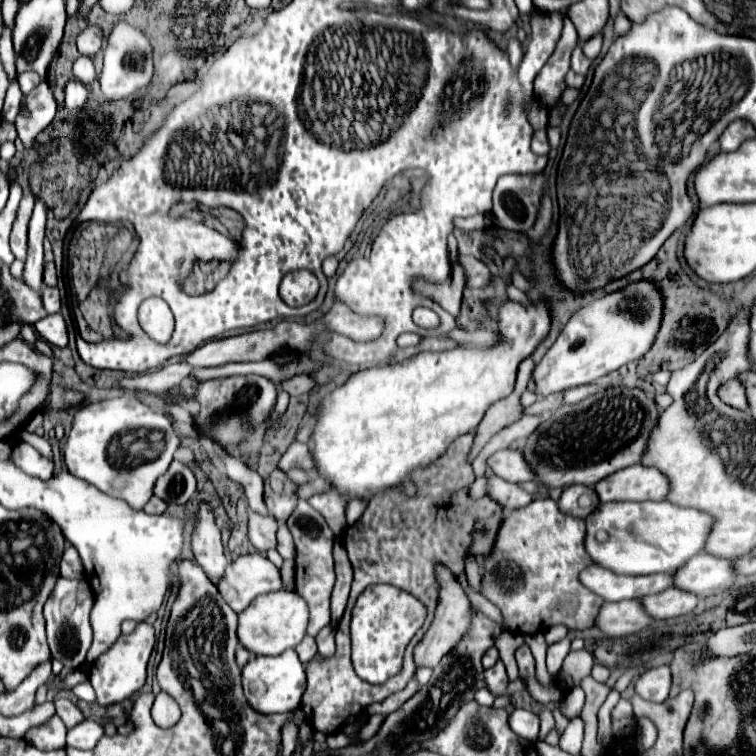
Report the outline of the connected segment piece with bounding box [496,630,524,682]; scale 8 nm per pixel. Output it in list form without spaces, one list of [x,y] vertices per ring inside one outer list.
[[[510,630],[502,632],[498,638],[496,638],[496,648],[500,650],[500,658],[506,666],[506,674],[508,674],[508,680],[514,682],[518,678],[518,666],[516,666],[516,660],[514,660],[514,650],[518,646],[524,644],[524,638],[520,634],[514,634]]]

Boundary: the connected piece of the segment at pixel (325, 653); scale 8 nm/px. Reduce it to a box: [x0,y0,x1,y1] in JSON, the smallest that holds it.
[318,626,334,658]

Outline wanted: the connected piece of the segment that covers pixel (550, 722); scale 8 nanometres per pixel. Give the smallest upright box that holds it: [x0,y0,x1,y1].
[540,710,554,740]

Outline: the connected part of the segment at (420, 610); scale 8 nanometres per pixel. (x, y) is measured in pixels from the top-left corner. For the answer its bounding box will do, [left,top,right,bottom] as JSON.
[352,584,426,684]

